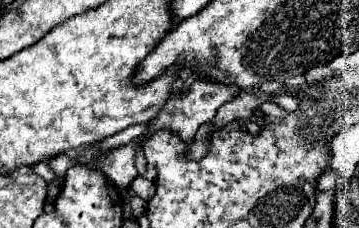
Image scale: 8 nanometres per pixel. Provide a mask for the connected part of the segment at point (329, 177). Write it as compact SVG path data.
M334 170L325 171L317 181L317 189L320 191L327 191L335 188L338 172Z

